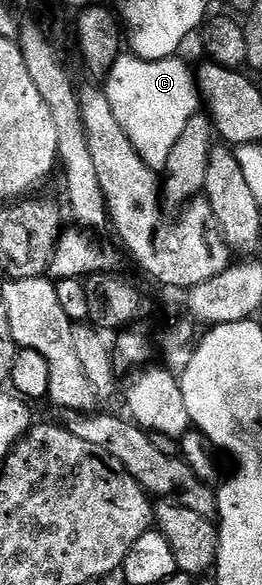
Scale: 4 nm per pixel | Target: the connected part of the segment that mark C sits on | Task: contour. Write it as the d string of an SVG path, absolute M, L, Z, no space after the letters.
M122 53L110 66L105 76L104 90L112 105L112 113L116 113L116 121L120 121L120 129L124 129L124 133L128 133L128 141L136 145L136 153L140 153L142 160L153 171L165 172L168 153L172 153L172 145L176 145L181 131L184 130L184 125L188 125L188 121L192 121L192 117L200 111L198 84L192 67L190 71L189 65L182 60L182 57L148 61L139 59L133 53Z

